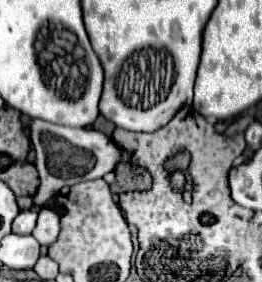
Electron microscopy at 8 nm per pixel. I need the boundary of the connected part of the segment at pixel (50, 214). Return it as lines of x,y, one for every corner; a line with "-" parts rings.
40,208
38,212
38,222
36,222
36,228
32,232
32,236
40,242
42,248
48,248
48,244
54,244
54,240
58,238
58,232
60,232
60,214
54,210
54,208

